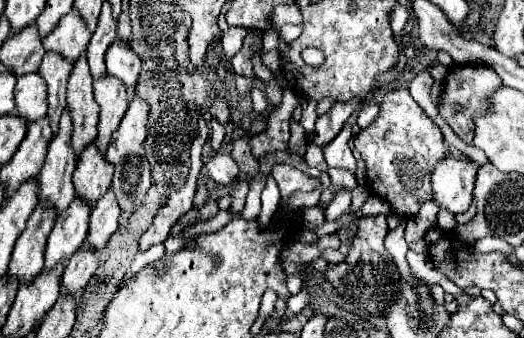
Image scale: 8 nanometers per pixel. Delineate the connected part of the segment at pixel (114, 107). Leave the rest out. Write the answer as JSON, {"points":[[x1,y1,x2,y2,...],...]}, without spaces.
{"points":[[105,76,103,80,95,80,93,82,93,90,95,90,95,100,101,108,99,112,99,124,97,124,97,140,95,146,101,154,107,152,111,134,115,132,115,128,119,126,121,118,127,112,127,94,123,84,119,84,119,80,115,80,113,76]]}

